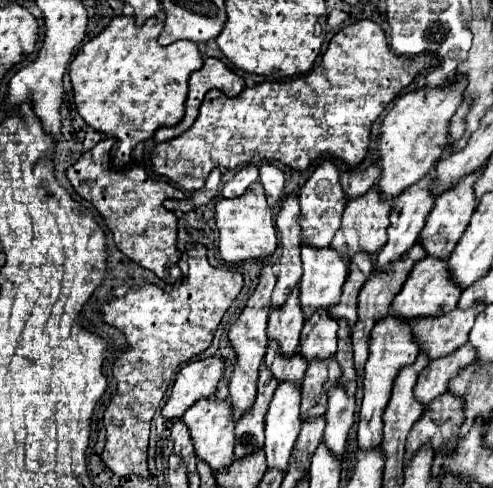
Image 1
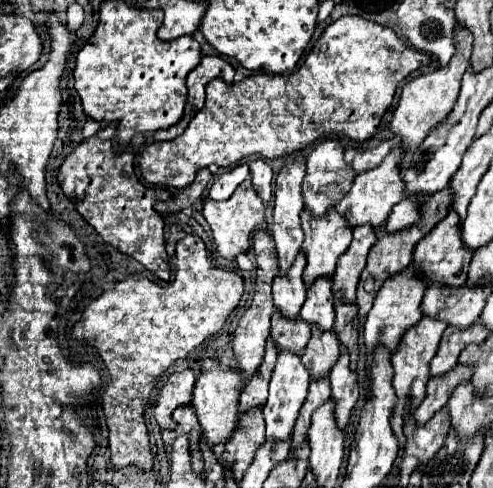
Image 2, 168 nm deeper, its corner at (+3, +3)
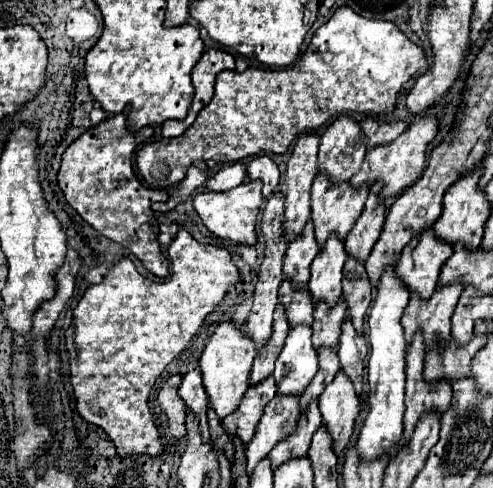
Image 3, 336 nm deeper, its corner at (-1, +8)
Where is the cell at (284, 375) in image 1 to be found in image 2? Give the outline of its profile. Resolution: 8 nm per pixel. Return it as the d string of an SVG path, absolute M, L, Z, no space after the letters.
M279 311L271 317L271 337L275 339L275 345L279 345L279 351L291 349L295 353L303 353L307 341L311 335L311 325L305 323L301 317L295 321L289 321Z

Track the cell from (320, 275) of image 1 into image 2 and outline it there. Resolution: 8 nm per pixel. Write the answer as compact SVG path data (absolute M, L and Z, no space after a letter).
M305 207L305 209L301 211L301 227L303 227L303 233L305 233L303 251L305 251L305 255L307 255L307 267L305 267L305 271L303 271L303 281L305 281L305 285L311 285L317 277L333 275L339 255L341 255L341 253L349 247L349 243L351 243L351 227L347 227L345 217L339 215L339 213L335 211L335 207L327 209L327 213L321 215L321 217L313 217L311 211Z

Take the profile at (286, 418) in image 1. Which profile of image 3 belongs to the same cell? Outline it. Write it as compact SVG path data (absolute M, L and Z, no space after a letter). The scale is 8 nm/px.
M311 328L289 330L285 346L275 362L275 384L281 396L301 396L317 372L317 352L311 344Z

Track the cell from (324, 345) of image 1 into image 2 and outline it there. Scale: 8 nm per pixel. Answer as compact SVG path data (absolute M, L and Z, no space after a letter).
M331 275L319 277L313 285L307 287L307 299L299 317L311 325L319 325L321 329L333 329L335 309L333 309L333 279Z

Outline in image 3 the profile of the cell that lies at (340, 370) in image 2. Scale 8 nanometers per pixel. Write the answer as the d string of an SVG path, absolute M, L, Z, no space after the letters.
M349 316L343 322L343 334L339 340L337 356L341 360L341 370L345 376L353 382L355 392L361 394L361 380L363 380L363 368L365 368L365 356L367 356L367 342L363 336L359 336L349 320Z

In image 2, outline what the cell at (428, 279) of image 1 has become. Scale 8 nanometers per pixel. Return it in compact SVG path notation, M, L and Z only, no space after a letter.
M449 209L447 217L441 219L439 225L435 225L431 233L427 233L427 237L423 237L417 243L413 253L413 263L423 271L427 283L443 283L449 287L459 287L467 281L471 257L473 257L473 249L469 249L461 239L461 219L453 209Z

